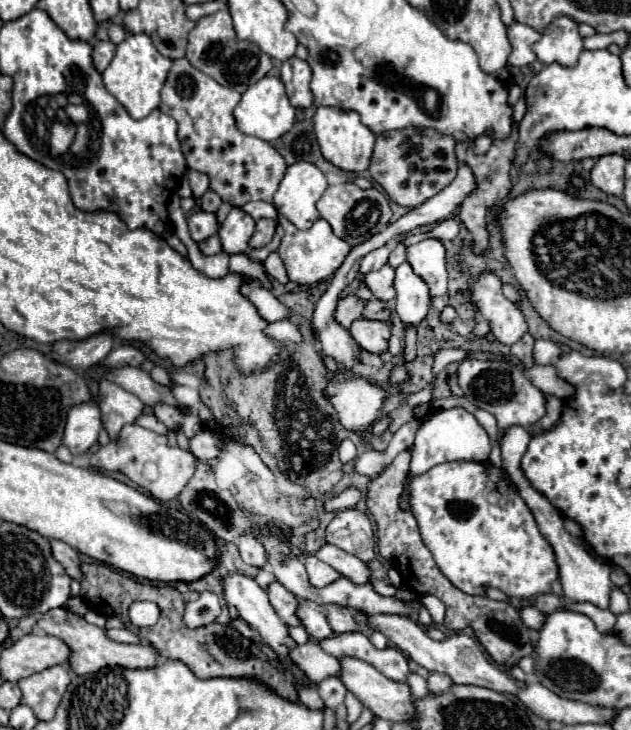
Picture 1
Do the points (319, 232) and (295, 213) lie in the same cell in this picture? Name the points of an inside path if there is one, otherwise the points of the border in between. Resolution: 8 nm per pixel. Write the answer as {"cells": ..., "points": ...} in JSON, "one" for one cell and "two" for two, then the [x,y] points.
{"cells":"two","points":[[278,213],[286,217],[292,225],[303,230],[310,229],[321,218]]}

